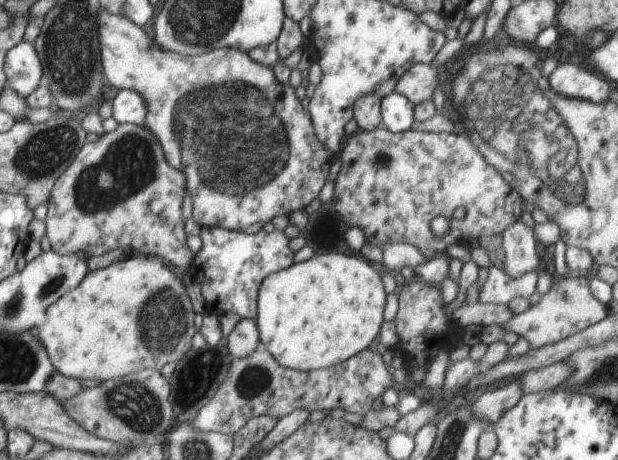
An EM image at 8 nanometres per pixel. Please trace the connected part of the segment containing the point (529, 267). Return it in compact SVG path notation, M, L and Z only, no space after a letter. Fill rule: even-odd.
M518 219L500 235L505 256L499 265L505 272L514 278L534 272L540 264L535 230Z

